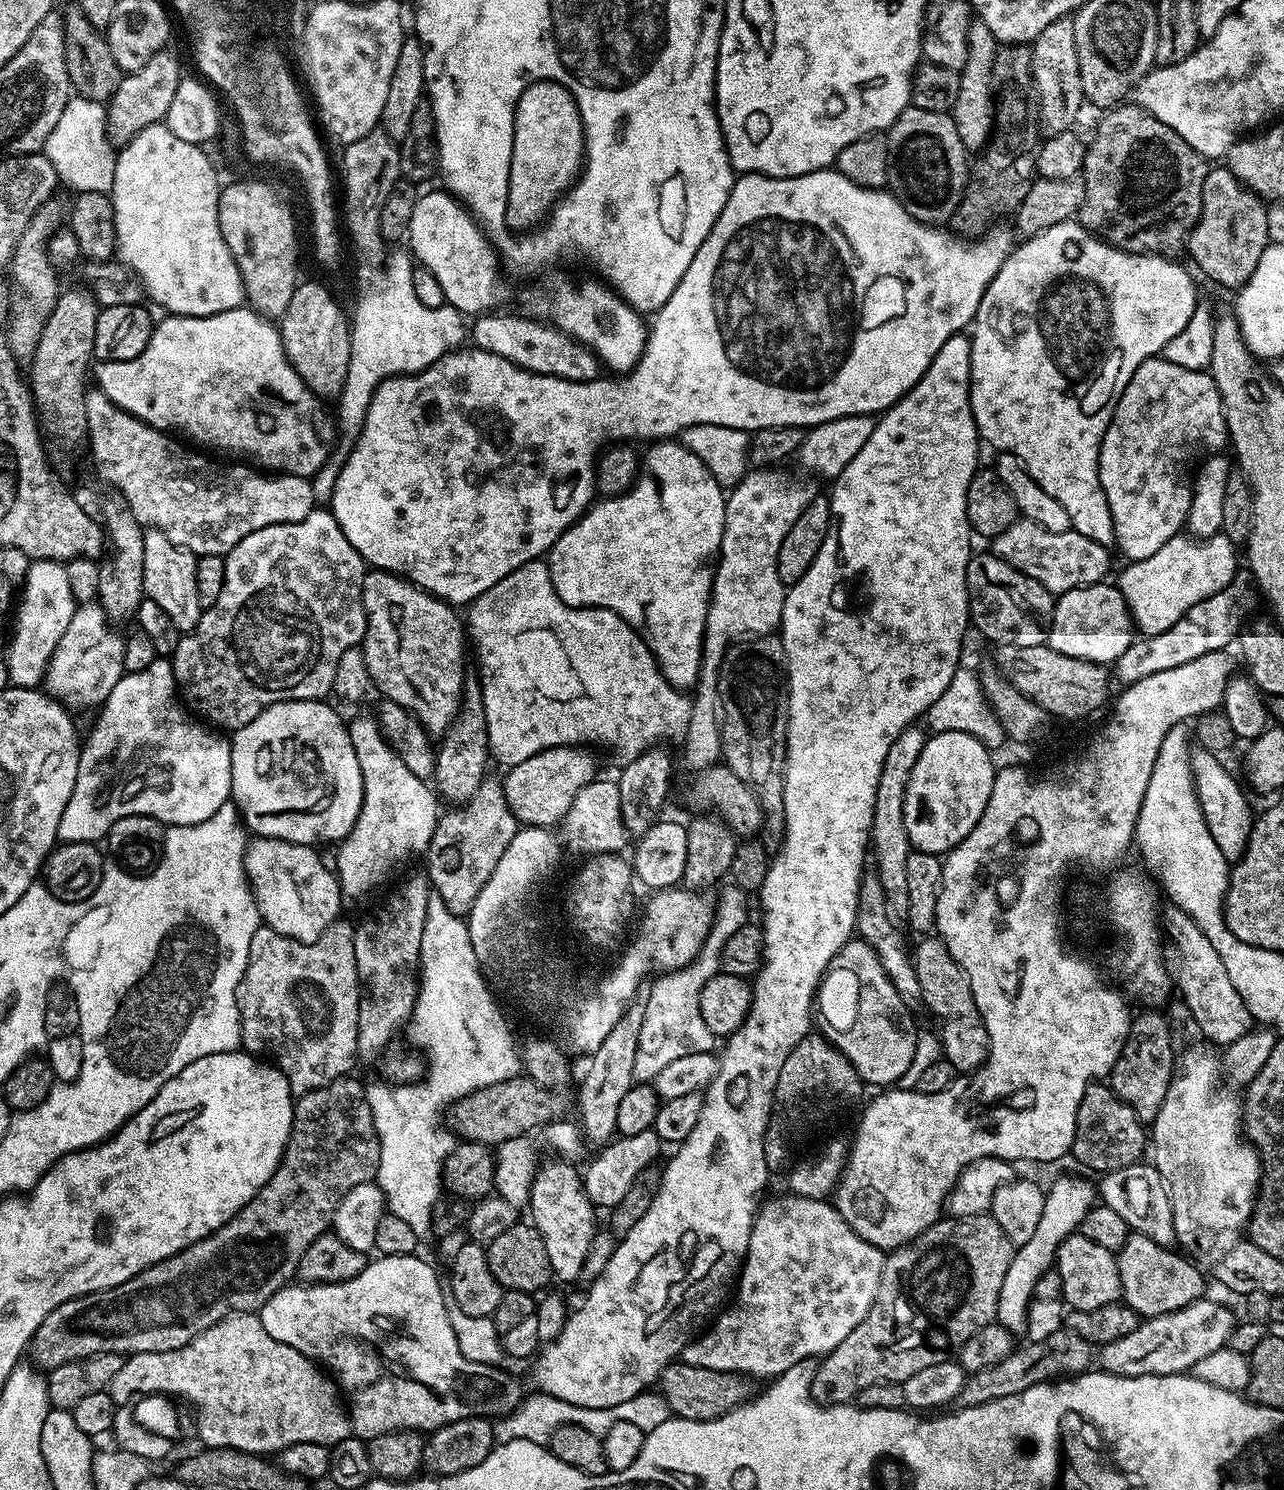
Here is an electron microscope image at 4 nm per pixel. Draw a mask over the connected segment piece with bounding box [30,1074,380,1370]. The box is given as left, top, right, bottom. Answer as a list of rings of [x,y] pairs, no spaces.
[[[352,1074],[340,1076],[334,1082],[322,1086],[318,1090],[310,1090],[309,1092],[303,1093],[303,1095],[293,1103],[292,1132],[288,1136],[288,1145],[284,1147],[284,1156],[280,1159],[279,1166],[277,1166],[272,1177],[266,1182],[266,1186],[262,1186],[262,1190],[258,1190],[258,1194],[255,1198],[234,1218],[230,1218],[230,1222],[226,1222],[218,1231],[211,1232],[206,1238],[202,1238],[188,1248],[182,1249],[178,1254],[171,1256],[169,1260],[163,1260],[157,1264],[150,1265],[149,1268],[142,1270],[137,1276],[130,1278],[124,1284],[108,1288],[104,1292],[91,1292],[89,1296],[80,1296],[70,1302],[62,1302],[62,1306],[55,1308],[55,1310],[45,1318],[42,1322],[42,1326],[38,1326],[35,1336],[32,1337],[30,1356],[32,1352],[33,1358],[31,1357],[31,1359],[35,1361],[41,1369],[51,1370],[62,1366],[66,1362],[90,1358],[99,1352],[135,1354],[138,1352],[178,1350],[191,1342],[199,1332],[204,1332],[208,1328],[215,1328],[216,1323],[223,1316],[227,1316],[229,1312],[256,1312],[259,1310],[278,1289],[284,1287],[285,1284],[289,1283],[289,1281],[297,1275],[300,1263],[302,1262],[302,1254],[306,1254],[306,1246],[310,1246],[310,1242],[314,1242],[314,1238],[318,1238],[323,1232],[329,1231],[332,1215],[341,1198],[354,1186],[371,1184],[377,1179],[380,1170],[380,1139],[376,1133],[374,1118],[370,1114],[370,1102],[368,1101],[368,1093],[365,1085],[363,1083],[360,1085],[354,1077],[355,1075]]]

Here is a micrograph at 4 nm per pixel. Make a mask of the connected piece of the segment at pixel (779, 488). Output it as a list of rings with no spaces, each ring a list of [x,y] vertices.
[[[776,466],[749,470],[726,496],[724,533],[714,564],[700,676],[690,696],[690,722],[682,737],[684,764],[692,774],[713,767],[721,759],[724,711],[720,667],[724,655],[733,644],[745,638],[767,636],[780,627],[786,586],[782,578],[778,578],[778,550],[782,550],[782,538],[790,534],[790,526],[798,522],[798,514],[802,514],[802,510],[806,510],[808,503],[818,495],[814,485],[803,484],[800,480],[791,484],[787,474],[780,471],[784,470]]]

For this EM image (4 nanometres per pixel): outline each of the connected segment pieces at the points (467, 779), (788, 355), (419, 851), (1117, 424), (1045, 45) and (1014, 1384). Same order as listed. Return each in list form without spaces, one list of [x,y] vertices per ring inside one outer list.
[[[476,674],[465,675],[464,689],[460,699],[460,713],[452,719],[452,725],[444,732],[436,748],[436,775],[434,788],[445,805],[459,806],[472,797],[490,764],[488,731],[486,730],[486,710],[482,702],[480,678]]]
[[[821,170],[819,172],[802,174],[801,176],[791,176],[790,178],[759,176],[757,172],[737,175],[732,181],[730,198],[726,198],[726,206],[722,206],[722,214],[718,214],[718,222],[714,222],[710,234],[706,234],[706,242],[702,242],[702,246],[698,246],[698,254],[694,254],[694,262],[690,262],[690,266],[686,266],[686,274],[682,274],[682,282],[678,282],[674,294],[670,294],[670,298],[660,307],[659,312],[651,317],[650,327],[647,329],[644,341],[644,353],[640,356],[640,361],[632,367],[631,372],[621,375],[619,378],[608,378],[612,380],[604,380],[605,378],[562,380],[557,376],[543,376],[537,372],[528,372],[525,368],[518,368],[516,365],[506,362],[504,358],[498,358],[496,354],[484,352],[481,348],[464,346],[459,350],[447,352],[442,358],[438,358],[438,362],[434,362],[426,370],[410,376],[391,376],[388,380],[382,381],[377,386],[376,391],[373,392],[372,400],[368,404],[368,409],[364,415],[364,424],[360,427],[360,435],[355,437],[353,443],[356,445],[353,446],[352,453],[345,458],[344,465],[341,466],[340,473],[336,476],[336,485],[332,488],[332,505],[330,505],[332,517],[338,522],[342,534],[346,534],[346,542],[350,542],[350,546],[354,546],[354,550],[358,550],[358,554],[363,558],[365,565],[381,572],[395,572],[396,575],[404,577],[405,580],[412,581],[417,588],[423,588],[424,591],[435,596],[437,600],[444,601],[446,604],[467,606],[482,594],[486,594],[486,590],[498,586],[498,582],[502,582],[502,578],[506,578],[526,562],[541,559],[551,550],[554,542],[558,542],[560,535],[579,516],[583,516],[592,507],[598,496],[598,457],[602,449],[613,442],[636,442],[632,440],[663,442],[669,438],[679,437],[690,426],[698,426],[699,424],[730,426],[749,434],[755,434],[759,428],[802,428],[807,430],[817,424],[834,422],[834,418],[846,418],[847,416],[875,417],[877,414],[883,414],[889,408],[893,408],[920,381],[922,374],[926,374],[930,362],[934,362],[934,354],[938,354],[938,350],[942,350],[944,344],[949,343],[953,336],[963,333],[971,325],[972,321],[975,320],[978,306],[982,302],[982,298],[986,294],[994,274],[998,274],[1002,262],[1006,262],[1006,258],[1011,254],[1014,247],[1014,241],[1012,241],[1014,232],[1009,225],[1008,228],[1004,225],[1004,222],[996,222],[983,236],[961,238],[943,227],[922,224],[920,221],[915,220],[896,201],[891,191],[879,188],[863,188],[854,182],[850,182],[850,178],[846,178],[841,172],[835,170]]]
[[[375,715],[356,716],[348,724],[350,742],[354,746],[354,754],[358,754],[358,766],[362,770],[364,779],[364,797],[362,798],[362,810],[350,830],[346,839],[339,841],[336,852],[336,864],[334,871],[336,879],[340,882],[341,893],[352,900],[360,900],[363,896],[371,894],[375,888],[380,888],[407,860],[415,856],[423,857],[430,846],[430,838],[436,829],[438,811],[438,796],[425,781],[419,780],[402,762],[402,758],[388,745],[386,737],[380,733],[380,726]]]
[[[1153,358],[1142,362],[1142,366],[1138,366],[1138,370],[1134,370],[1134,378],[1130,378],[1126,390],[1122,390],[1122,398],[1118,398],[1118,406],[1110,418],[1110,426],[1102,438],[1102,446],[1100,447],[1100,481],[1102,482],[1102,490],[1106,494],[1106,502],[1110,506],[1110,514],[1114,518],[1115,547],[1120,548],[1121,554],[1125,556],[1123,558],[1125,561],[1150,558],[1150,554],[1154,554],[1159,548],[1166,546],[1166,542],[1170,542],[1170,538],[1181,535],[1190,514],[1194,469],[1205,457],[1209,454],[1219,453],[1223,449],[1220,447],[1223,444],[1225,447],[1228,443],[1228,427],[1224,417],[1222,398],[1218,394],[1218,386],[1207,371],[1186,370],[1184,366],[1174,366],[1174,362],[1166,362],[1163,358]]]
[[[1065,18],[1050,22],[1042,34],[1032,41],[1032,86],[1034,89],[1034,100],[1038,105],[1038,123],[1048,136],[1059,132],[1067,132],[1073,127],[1076,115],[1080,107],[1085,107],[1084,91],[1082,90],[1082,74],[1078,70],[1078,50],[1074,46],[1074,26],[1071,19]]]
[[[1067,1330],[1056,1332],[1040,1342],[1025,1343],[1024,1346],[1017,1347],[1006,1358],[1002,1358],[998,1366],[986,1366],[986,1370],[971,1373],[954,1399],[955,1403],[960,1408],[982,1406],[998,1398],[1010,1398],[1010,1394],[1022,1394],[1022,1390],[1030,1390],[1030,1386],[1075,1378],[1081,1372],[1089,1371],[1094,1364],[1094,1345]]]

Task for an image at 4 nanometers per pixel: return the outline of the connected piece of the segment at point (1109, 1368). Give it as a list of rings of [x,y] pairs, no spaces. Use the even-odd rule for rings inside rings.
[[[1201,1298],[1195,1300],[1190,1306],[1182,1306],[1182,1310],[1174,1310],[1170,1314],[1162,1314],[1161,1316],[1149,1316],[1141,1319],[1138,1330],[1134,1330],[1131,1334],[1125,1334],[1123,1338],[1118,1338],[1118,1342],[1110,1342],[1103,1345],[1098,1352],[1098,1368],[1101,1372],[1109,1372],[1115,1376],[1178,1376],[1181,1374],[1191,1373],[1192,1367],[1198,1363],[1199,1359],[1206,1358],[1206,1354],[1214,1354],[1214,1350],[1225,1347],[1228,1339],[1232,1336],[1232,1329],[1236,1327],[1238,1320],[1237,1317],[1232,1317],[1232,1312],[1224,1304],[1215,1304],[1214,1301],[1208,1300],[1209,1298]]]

